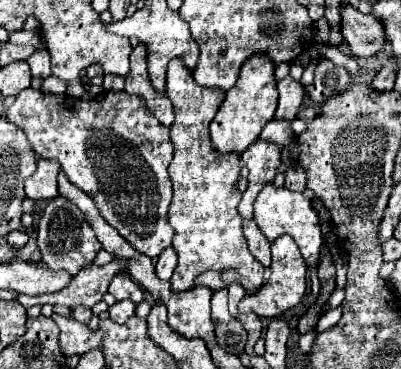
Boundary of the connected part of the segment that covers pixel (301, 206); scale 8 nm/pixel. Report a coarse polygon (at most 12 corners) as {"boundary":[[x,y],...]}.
{"boundary":[[264,185],[254,221],[268,241],[290,235],[318,267],[320,223],[302,193]]}

